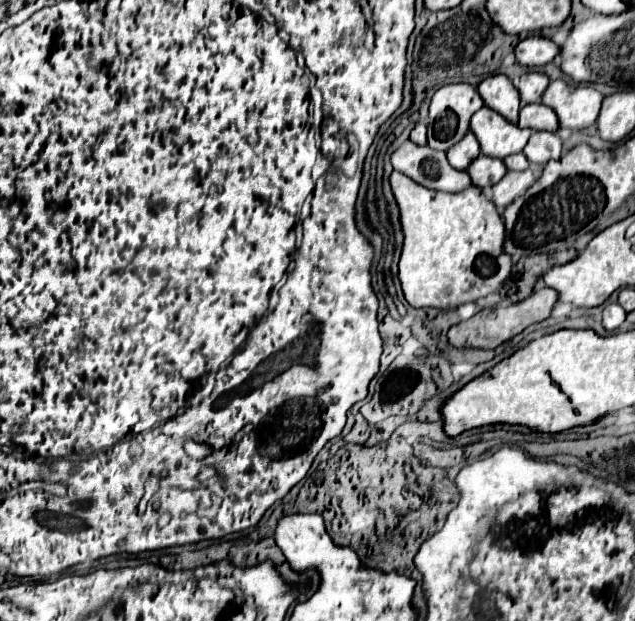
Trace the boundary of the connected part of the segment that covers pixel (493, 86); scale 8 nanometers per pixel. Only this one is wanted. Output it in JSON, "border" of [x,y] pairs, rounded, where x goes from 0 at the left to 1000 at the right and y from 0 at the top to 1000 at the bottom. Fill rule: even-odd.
{"border":[[[786,119],[786,122],[764,126],[754,135],[751,145],[754,145],[754,151],[757,151],[757,158],[761,158],[767,174],[780,177],[795,193],[814,200],[814,187],[817,187],[817,148],[814,148],[814,142],[805,135],[805,129],[798,122]]]}

